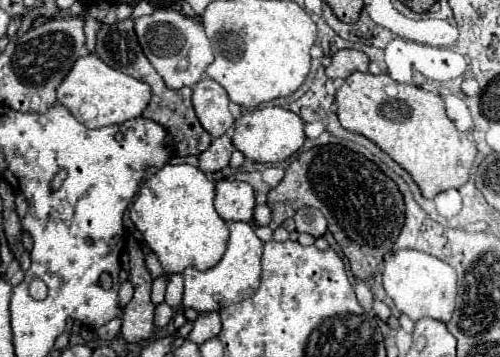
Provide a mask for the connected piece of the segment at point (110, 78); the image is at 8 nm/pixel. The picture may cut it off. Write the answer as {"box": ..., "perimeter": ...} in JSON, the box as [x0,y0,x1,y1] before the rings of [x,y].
{"box":[58,54,152,128],"perimeter":[[[94,54],[78,58],[58,88],[58,102],[62,102],[82,124],[88,124],[88,128],[104,128],[140,118],[150,98],[152,92],[146,82],[110,68]]]}

